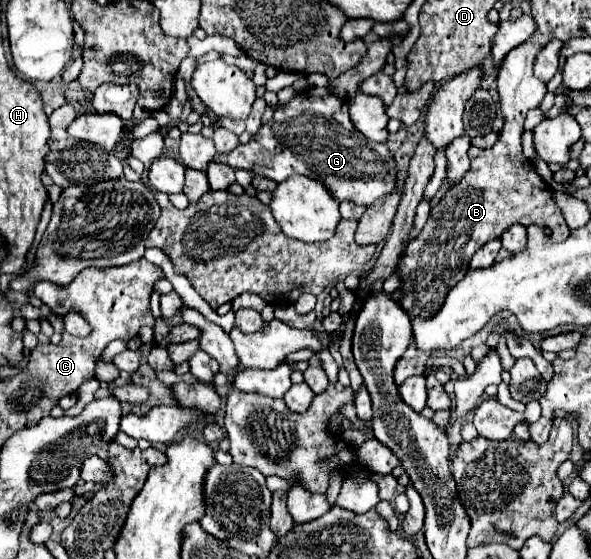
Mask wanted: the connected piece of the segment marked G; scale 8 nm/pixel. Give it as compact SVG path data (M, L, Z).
M307 88L287 104L279 104L275 118L261 126L261 130L231 154L215 154L215 162L231 168L265 176L273 182L283 182L291 174L303 174L319 180L337 202L353 202L371 206L375 200L391 192L397 184L397 170L393 168L393 154L385 144L371 142L351 128L347 100L339 100L329 88Z

